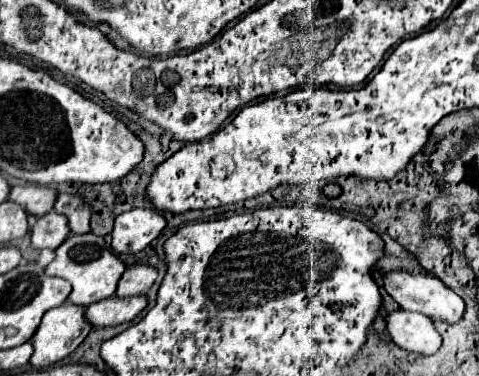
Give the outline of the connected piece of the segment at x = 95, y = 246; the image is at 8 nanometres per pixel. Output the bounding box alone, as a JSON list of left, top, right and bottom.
[45,233,125,307]

